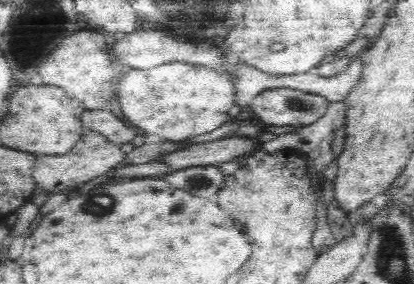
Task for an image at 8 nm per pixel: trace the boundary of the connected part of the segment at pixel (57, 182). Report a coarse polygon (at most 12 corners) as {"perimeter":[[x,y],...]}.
{"perimeter":[[85,129],[67,154],[37,156],[45,190],[87,182],[121,164],[124,153]]}

